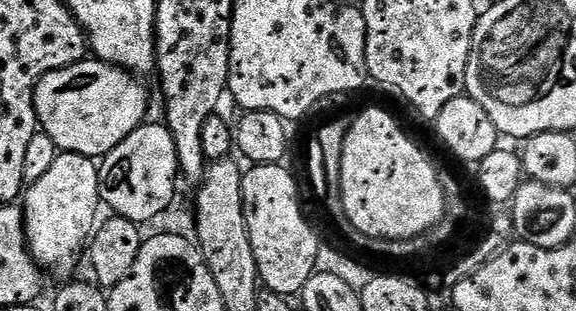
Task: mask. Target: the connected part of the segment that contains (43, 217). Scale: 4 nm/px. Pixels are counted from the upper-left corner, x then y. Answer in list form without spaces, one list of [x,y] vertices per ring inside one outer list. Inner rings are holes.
[[[68,153],[58,154],[55,162],[51,165],[51,169],[47,169],[47,173],[43,173],[43,177],[39,177],[39,181],[28,184],[27,190],[24,192],[23,200],[23,218],[25,220],[25,242],[29,245],[29,251],[33,255],[33,262],[37,264],[42,272],[50,271],[53,275],[65,275],[61,277],[69,277],[73,270],[77,267],[77,258],[82,258],[83,248],[86,246],[87,240],[91,235],[91,228],[94,226],[93,218],[97,215],[97,207],[99,208],[99,200],[97,198],[97,168],[98,164],[94,160],[89,159],[86,155],[71,155]]]

